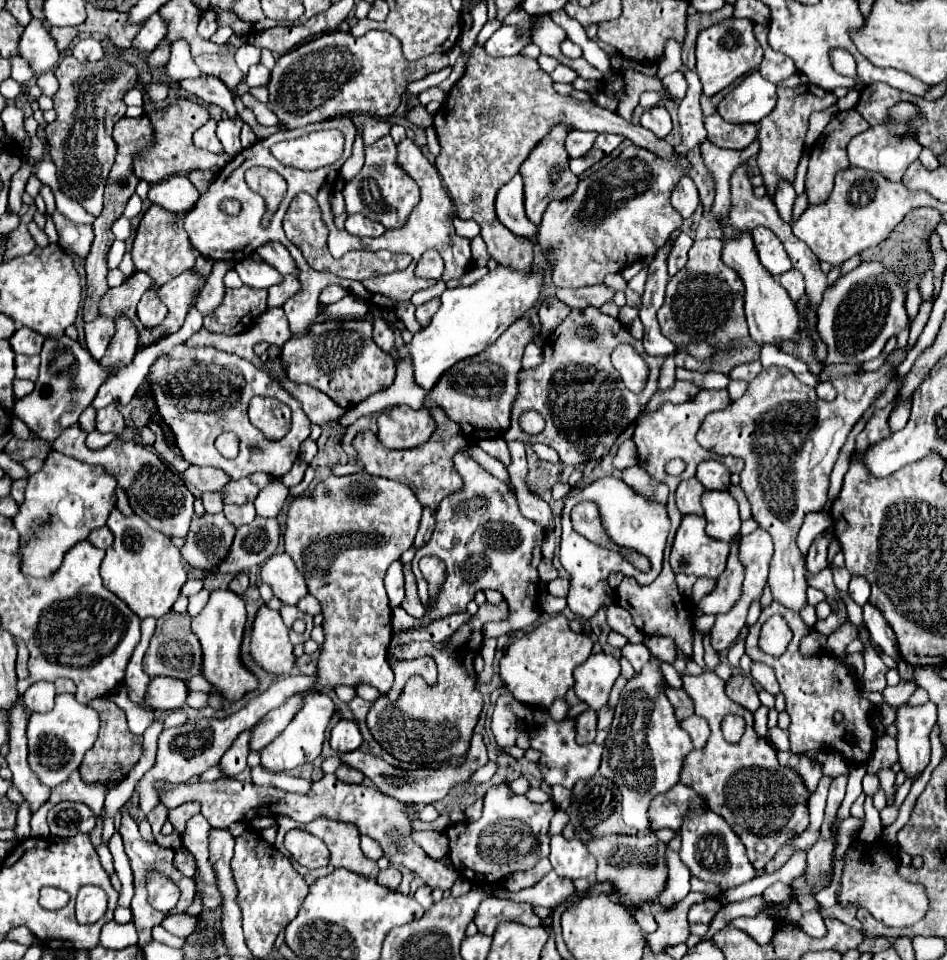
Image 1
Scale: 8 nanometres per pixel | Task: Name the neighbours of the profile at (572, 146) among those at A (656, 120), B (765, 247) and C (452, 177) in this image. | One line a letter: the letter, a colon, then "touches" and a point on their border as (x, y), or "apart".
A: apart
B: apart
C: touches (586, 130)

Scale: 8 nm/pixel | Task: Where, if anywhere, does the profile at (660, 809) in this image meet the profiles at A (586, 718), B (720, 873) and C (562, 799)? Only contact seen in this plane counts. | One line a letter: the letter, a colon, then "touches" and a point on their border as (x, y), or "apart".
A: apart
B: touches (695, 808)
C: apart

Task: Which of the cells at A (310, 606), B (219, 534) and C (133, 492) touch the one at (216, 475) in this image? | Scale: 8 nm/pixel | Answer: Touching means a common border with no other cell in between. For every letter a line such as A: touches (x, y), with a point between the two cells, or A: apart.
A: apart
B: apart
C: touches (184, 479)

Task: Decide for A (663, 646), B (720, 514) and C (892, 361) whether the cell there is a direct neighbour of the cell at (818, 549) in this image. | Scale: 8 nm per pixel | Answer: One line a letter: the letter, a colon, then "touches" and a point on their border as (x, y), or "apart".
A: apart
B: apart
C: touches (804, 564)

